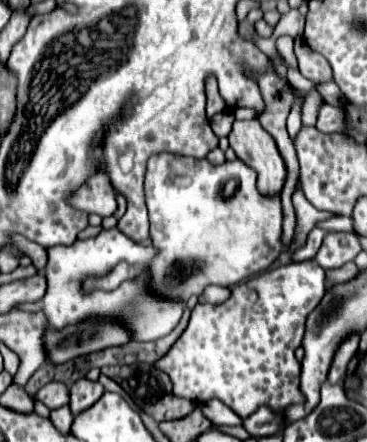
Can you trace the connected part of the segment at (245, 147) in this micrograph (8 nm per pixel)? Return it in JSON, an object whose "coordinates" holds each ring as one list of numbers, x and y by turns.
{"coordinates":[[234,120,228,138,236,156,258,172,258,190,262,194,282,190,286,180,284,160,258,120]]}

